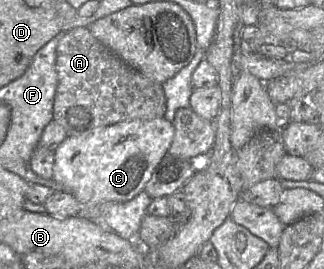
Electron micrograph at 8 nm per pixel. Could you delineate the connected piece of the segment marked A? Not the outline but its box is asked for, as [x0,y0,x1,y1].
[53,27,166,137]

